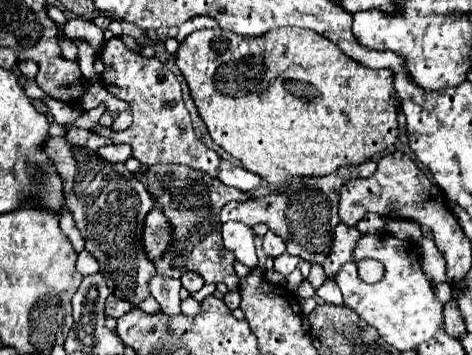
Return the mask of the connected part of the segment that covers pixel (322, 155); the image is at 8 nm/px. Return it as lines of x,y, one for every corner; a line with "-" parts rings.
221,27
215,29
199,29
195,33
191,33
181,45
179,51
175,55
175,63
181,69
181,73
185,75
185,81
191,89
191,97
199,109
201,119
205,121
211,139
221,145
229,155
233,155
235,159
239,159
243,163
243,167
251,173
257,173
261,179
269,181
269,183
285,183
291,177
323,177
331,171
335,171
341,165
357,165
367,161
369,157
381,153
387,147
393,147
395,139
397,139
397,99
395,99
395,91
393,91
393,75
387,69
369,69
363,67
359,63
355,63
351,57
347,57
335,43
331,43
329,39
321,37
315,31
299,31
293,27
281,27
275,31
269,31
267,35
259,37
259,39
243,39
241,35
235,35
233,31
223,31

